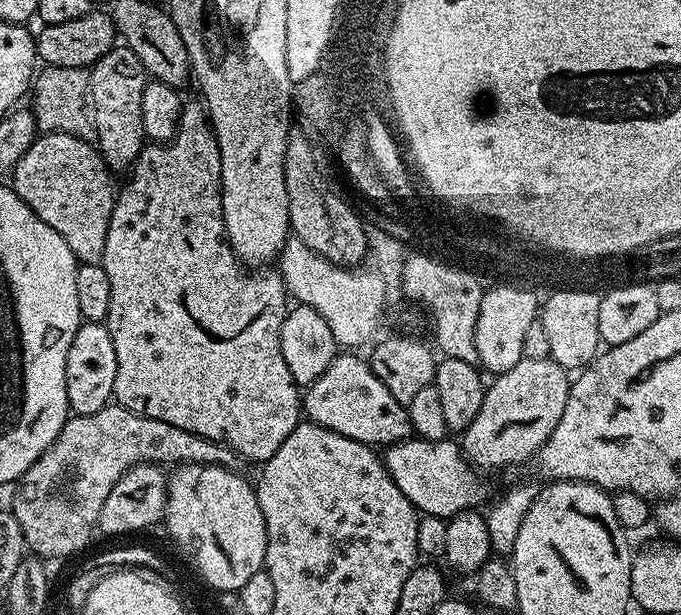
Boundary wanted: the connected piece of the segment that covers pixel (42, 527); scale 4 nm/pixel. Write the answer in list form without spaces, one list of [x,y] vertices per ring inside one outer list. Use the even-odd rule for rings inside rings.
[[[115,402],[107,408],[98,410],[98,414],[69,415],[58,438],[54,438],[51,446],[37,458],[34,466],[30,466],[30,470],[26,470],[26,474],[21,476],[15,485],[17,488],[12,496],[10,510],[14,518],[18,518],[18,526],[22,526],[27,551],[49,561],[82,551],[91,542],[92,531],[97,531],[102,514],[102,502],[106,502],[110,490],[114,490],[114,482],[118,482],[122,474],[126,474],[139,464],[168,466],[168,463],[172,463],[172,466],[217,464],[223,468],[235,469],[238,457],[236,451],[225,444],[207,440],[178,426],[170,426],[170,422],[147,420],[145,416],[139,416],[137,412],[122,408]]]

